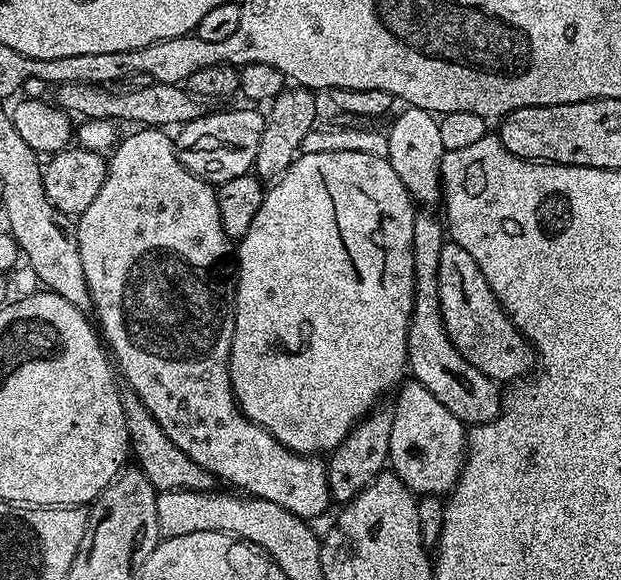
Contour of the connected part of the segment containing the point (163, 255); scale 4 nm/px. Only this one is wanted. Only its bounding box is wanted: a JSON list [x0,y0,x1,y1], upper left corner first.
[74,127,330,519]

